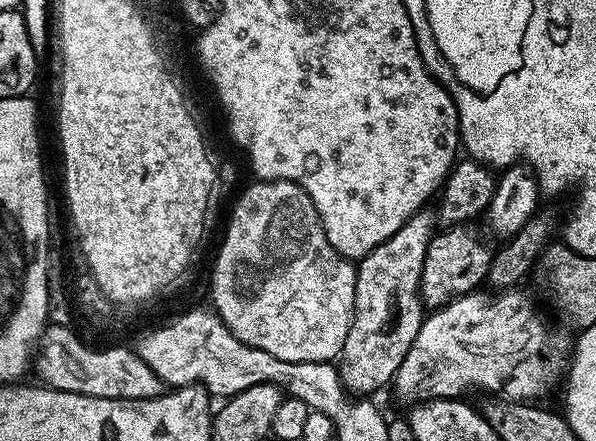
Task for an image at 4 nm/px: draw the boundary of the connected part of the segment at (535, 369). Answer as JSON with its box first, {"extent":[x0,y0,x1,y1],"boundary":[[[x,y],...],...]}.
{"extent":[394,290,574,402],"boundary":[[[484,290],[475,292],[467,292],[465,296],[459,296],[457,300],[450,301],[438,309],[429,311],[425,315],[422,326],[418,330],[418,338],[414,338],[414,346],[410,346],[410,350],[406,354],[406,358],[402,358],[402,366],[398,366],[396,371],[396,379],[394,381],[394,389],[404,400],[412,400],[411,402],[423,402],[425,400],[451,400],[453,398],[463,397],[463,392],[476,392],[481,388],[482,391],[488,392],[489,397],[499,398],[502,400],[515,400],[517,402],[540,402],[543,396],[548,396],[552,392],[552,387],[556,383],[565,379],[566,373],[570,367],[570,357],[574,351],[574,340],[563,327],[551,328],[548,320],[542,313],[536,309],[536,304],[527,296],[526,293],[520,292],[524,290],[500,290],[495,294],[489,294]]]}

